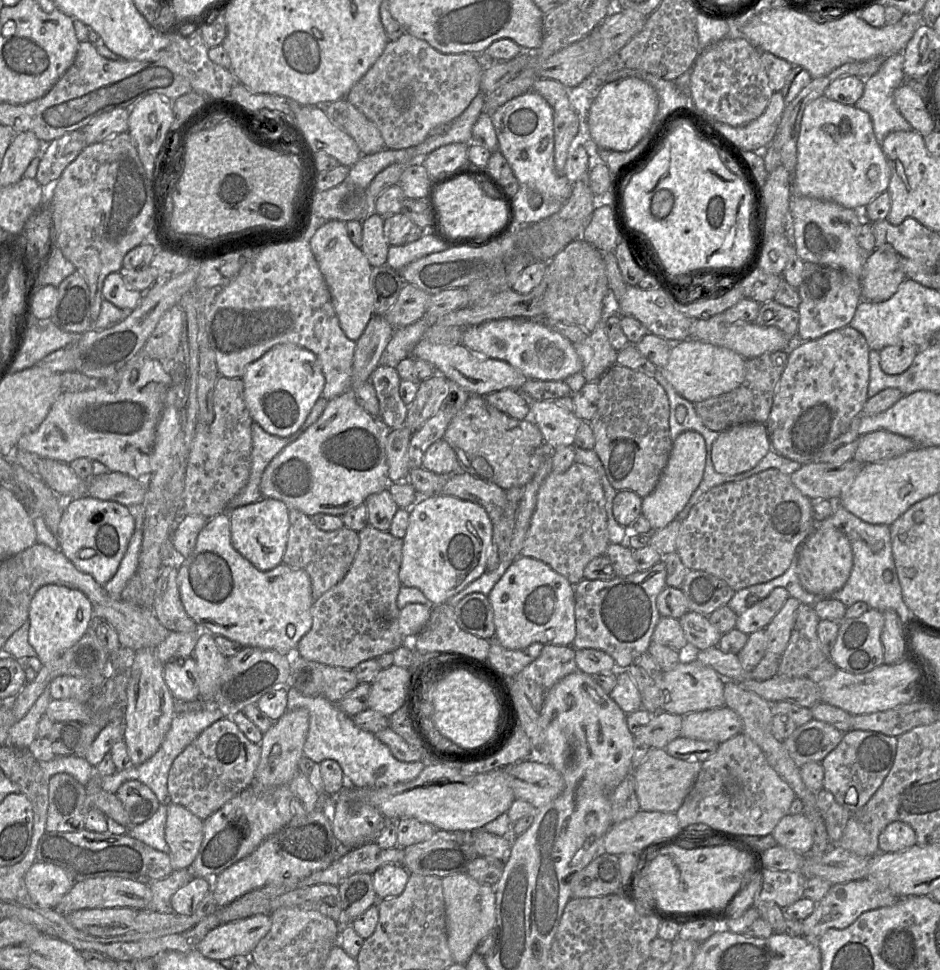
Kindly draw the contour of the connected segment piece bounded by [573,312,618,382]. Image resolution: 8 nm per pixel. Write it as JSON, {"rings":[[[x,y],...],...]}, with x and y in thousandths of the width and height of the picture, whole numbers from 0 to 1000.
{"rings":[[[646,322],[624,347],[610,354],[619,373],[619,386],[624,394],[635,394],[638,389],[655,374],[656,363],[649,355],[644,343]]]}

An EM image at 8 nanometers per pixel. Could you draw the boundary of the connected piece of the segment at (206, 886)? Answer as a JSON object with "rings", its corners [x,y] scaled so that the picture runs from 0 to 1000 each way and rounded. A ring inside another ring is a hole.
{"rings":[[[205,904],[181,927],[181,936],[188,943],[205,943],[214,928],[224,919],[223,906]]]}

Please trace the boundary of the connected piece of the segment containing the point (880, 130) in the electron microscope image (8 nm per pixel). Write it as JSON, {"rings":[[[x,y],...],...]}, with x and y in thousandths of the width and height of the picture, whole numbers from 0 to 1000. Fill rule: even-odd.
{"rings":[[[960,54],[944,59],[936,71],[920,81],[918,98],[909,107],[926,119],[936,151],[948,136],[971,134],[951,105],[951,94],[963,81],[961,64]]]}

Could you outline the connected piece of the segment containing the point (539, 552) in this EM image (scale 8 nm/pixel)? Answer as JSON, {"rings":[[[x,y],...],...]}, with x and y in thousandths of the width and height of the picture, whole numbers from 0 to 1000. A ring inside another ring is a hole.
{"rings":[[[611,476],[599,488],[586,487],[573,502],[570,522],[555,561],[553,573],[565,574],[581,580],[612,604],[620,596],[622,584],[633,574],[641,572],[649,561],[644,519],[640,499],[630,481]]]}

